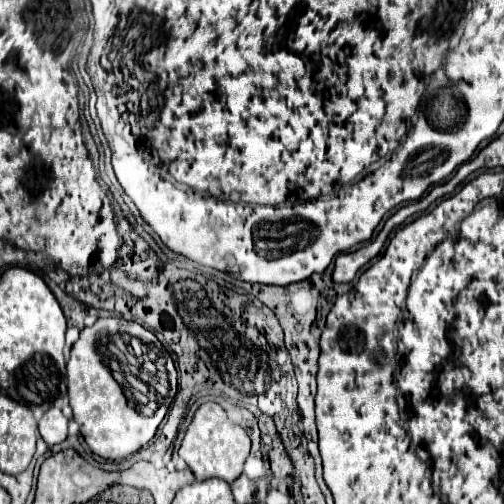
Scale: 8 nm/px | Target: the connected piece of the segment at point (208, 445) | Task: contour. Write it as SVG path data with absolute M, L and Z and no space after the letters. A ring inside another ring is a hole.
M205 402L197 408L185 432L183 444L179 448L179 456L189 464L197 480L219 478L231 484L243 472L243 464L249 456L249 448L251 448L251 440L247 432L239 424L233 424L219 404Z

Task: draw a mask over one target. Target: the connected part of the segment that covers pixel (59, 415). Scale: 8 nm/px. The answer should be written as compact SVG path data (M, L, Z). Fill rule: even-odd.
M49 408L39 420L39 434L49 444L55 446L67 438L67 418L59 408Z

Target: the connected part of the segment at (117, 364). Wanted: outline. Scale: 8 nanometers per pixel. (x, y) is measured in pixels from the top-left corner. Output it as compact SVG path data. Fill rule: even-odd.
M99 318L93 326L83 328L79 340L71 346L71 358L67 362L67 390L73 420L79 424L81 434L93 454L101 458L123 458L143 448L161 424L171 400L171 382L175 382L177 394L177 370L171 354L165 346L137 322L123 318Z

